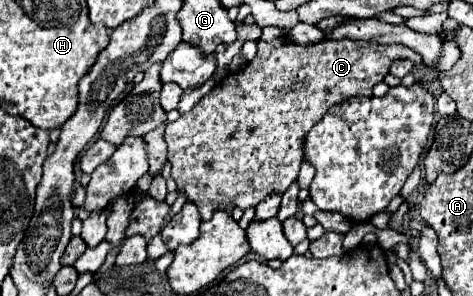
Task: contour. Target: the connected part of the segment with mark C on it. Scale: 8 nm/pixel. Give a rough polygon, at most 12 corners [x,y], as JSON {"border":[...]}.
{"border":[[258,40],[166,124],[202,220],[298,178],[308,130],[420,54]]}

